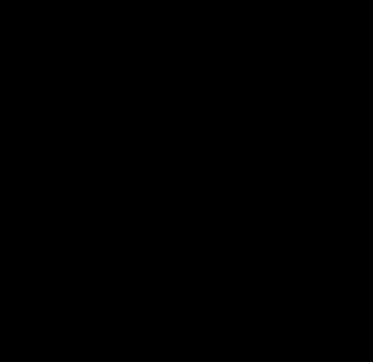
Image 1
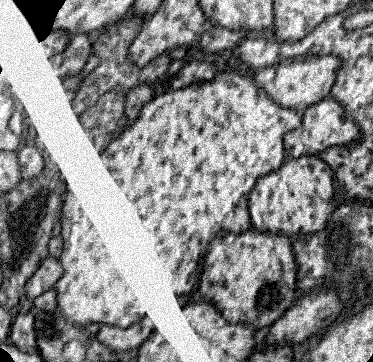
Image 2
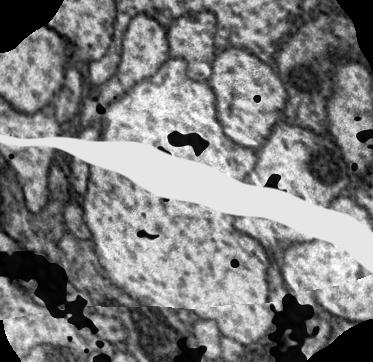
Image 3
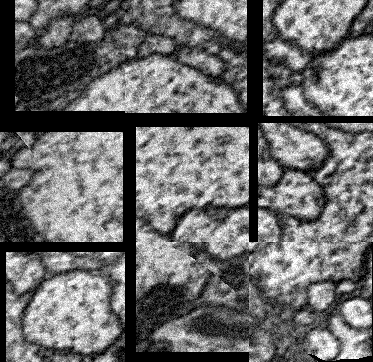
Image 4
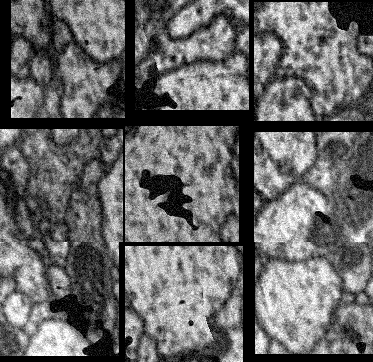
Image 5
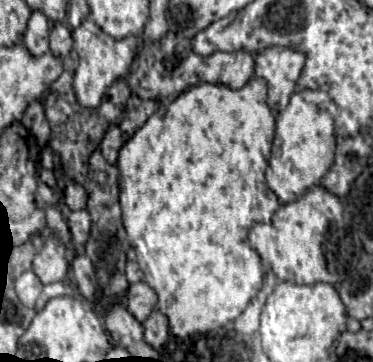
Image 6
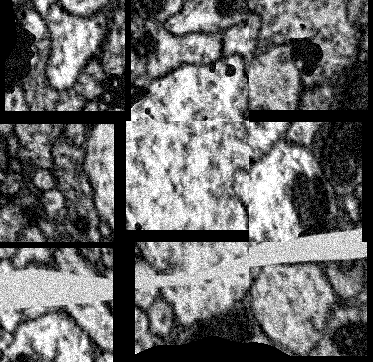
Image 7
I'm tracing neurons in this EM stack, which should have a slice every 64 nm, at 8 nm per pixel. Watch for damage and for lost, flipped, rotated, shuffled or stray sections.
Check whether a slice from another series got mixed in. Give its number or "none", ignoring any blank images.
none

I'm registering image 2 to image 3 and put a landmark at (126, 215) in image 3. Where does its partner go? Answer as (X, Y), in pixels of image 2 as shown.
(170, 141)

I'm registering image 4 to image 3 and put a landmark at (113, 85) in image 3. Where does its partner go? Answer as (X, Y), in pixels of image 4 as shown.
(274, 101)

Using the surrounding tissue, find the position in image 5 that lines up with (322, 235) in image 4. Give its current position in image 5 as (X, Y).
(304, 40)

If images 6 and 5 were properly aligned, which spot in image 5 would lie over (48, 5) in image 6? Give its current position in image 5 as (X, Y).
(29, 32)

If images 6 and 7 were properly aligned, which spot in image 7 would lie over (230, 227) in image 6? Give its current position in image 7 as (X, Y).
(212, 181)

